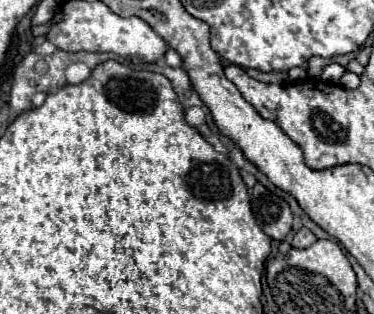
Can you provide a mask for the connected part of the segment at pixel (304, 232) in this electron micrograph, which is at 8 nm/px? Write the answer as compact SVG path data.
M302 227L302 229L294 235L294 239L292 239L292 247L300 247L300 249L310 247L312 243L316 243L316 235L314 235L310 229L306 229L306 227Z

